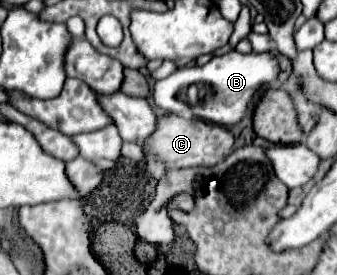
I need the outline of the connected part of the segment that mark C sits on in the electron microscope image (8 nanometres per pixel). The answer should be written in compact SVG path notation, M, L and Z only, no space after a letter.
M167 114L159 118L157 132L149 138L151 152L161 158L169 168L189 168L189 166L215 166L225 156L233 152L235 138L233 134L219 124L205 122L201 118L181 118L175 114Z

